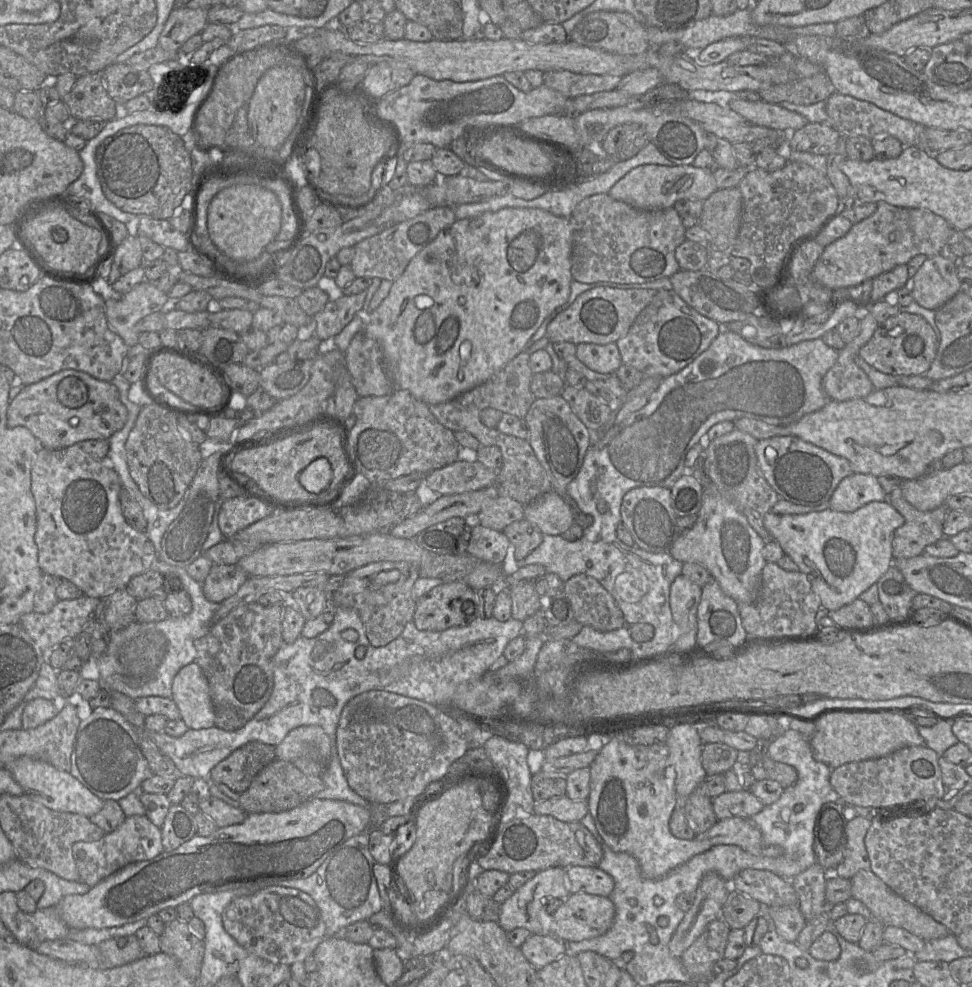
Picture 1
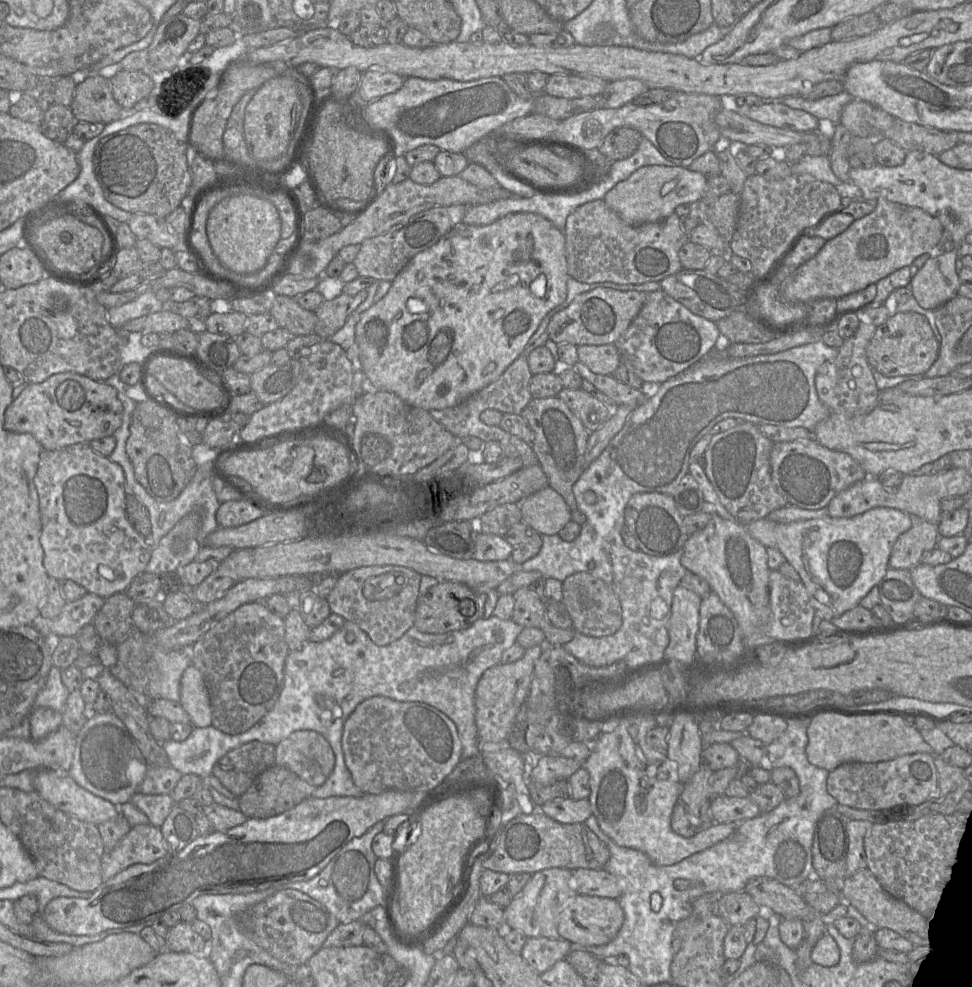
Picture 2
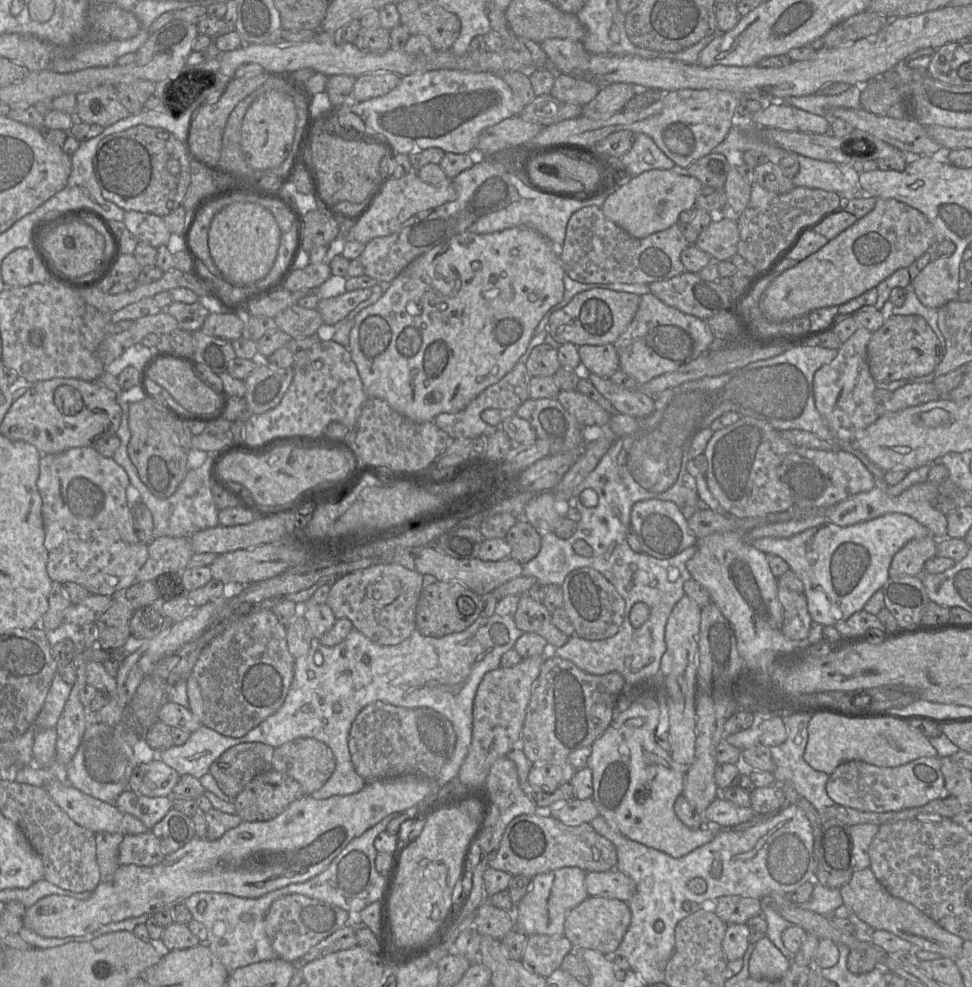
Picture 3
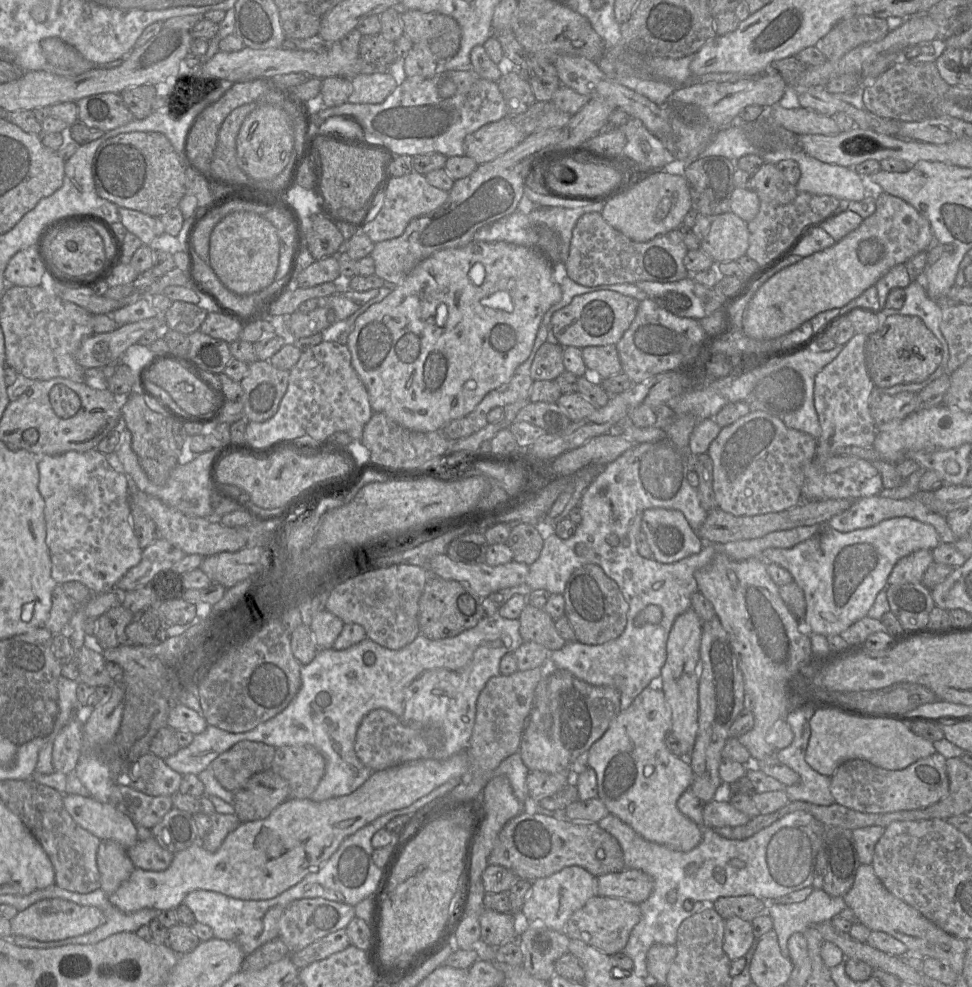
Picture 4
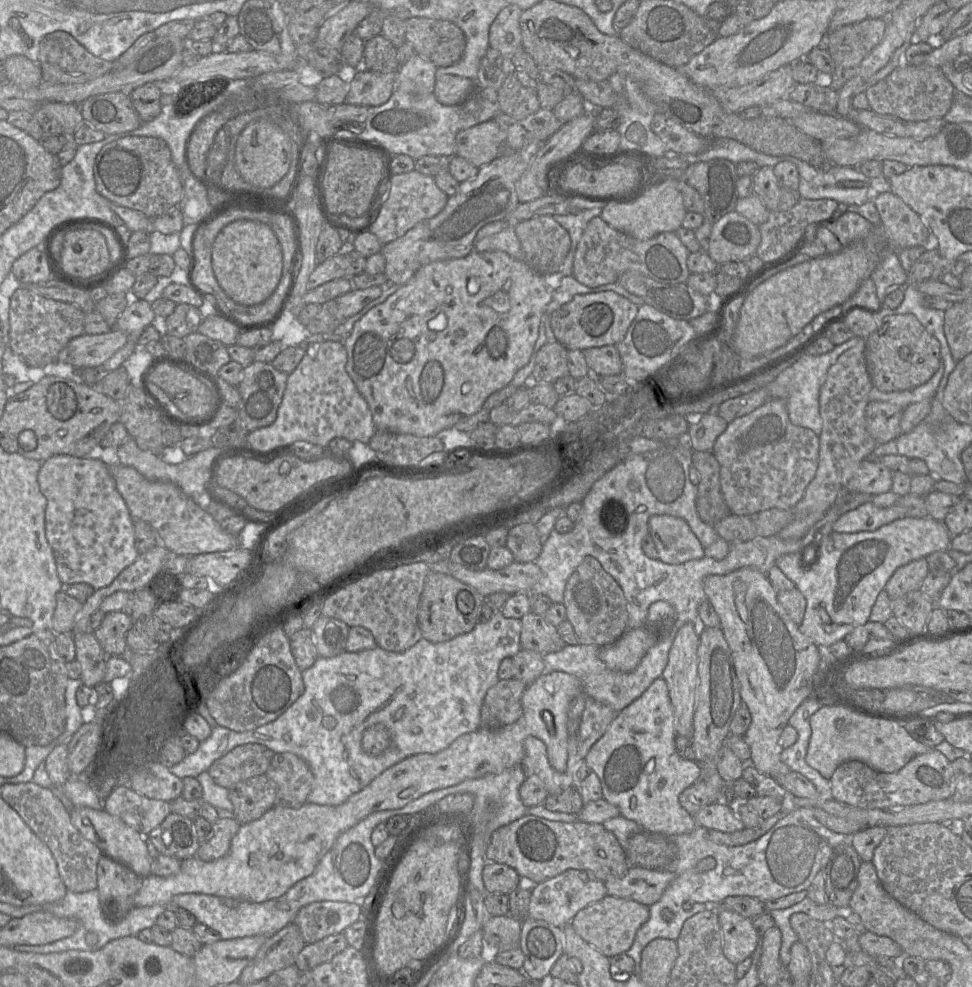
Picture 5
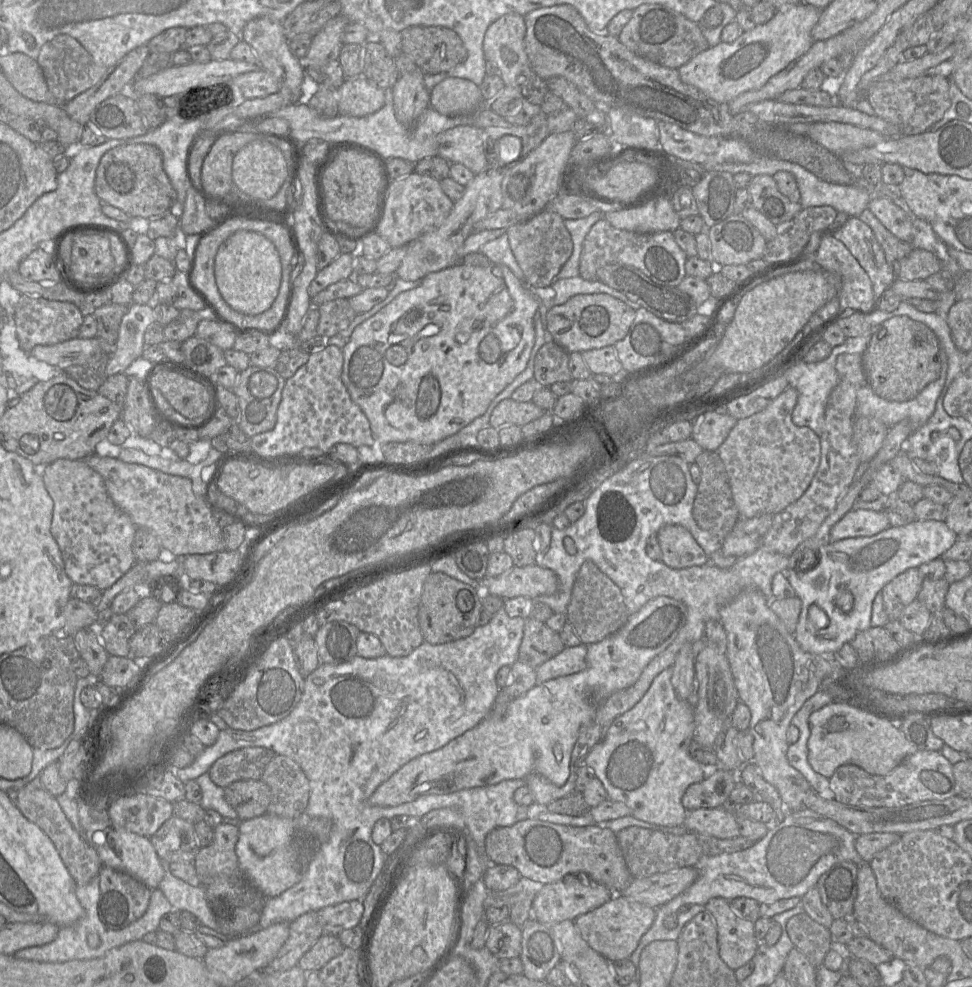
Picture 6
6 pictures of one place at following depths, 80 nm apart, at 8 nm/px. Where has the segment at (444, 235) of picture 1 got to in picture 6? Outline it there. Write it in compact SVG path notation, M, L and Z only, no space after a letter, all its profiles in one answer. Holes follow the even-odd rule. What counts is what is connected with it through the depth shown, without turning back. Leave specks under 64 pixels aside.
M462 262L427 274L420 284L400 293L387 306L358 325L343 350L342 381L353 402L367 416L377 444L388 442L418 442L435 444L451 436L485 413L491 401L527 366L535 343L534 315L541 305L535 290L518 279L505 265L490 263L486 267Z

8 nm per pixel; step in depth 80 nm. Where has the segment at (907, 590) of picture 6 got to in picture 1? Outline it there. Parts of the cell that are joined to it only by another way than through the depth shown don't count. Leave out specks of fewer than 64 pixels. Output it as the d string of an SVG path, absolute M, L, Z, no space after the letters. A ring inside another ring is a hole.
M900 486L895 487L885 501L905 518L905 523L894 532L892 546L895 560L918 556L924 553L926 546L944 536L943 527L949 511L946 505L920 511L904 498Z

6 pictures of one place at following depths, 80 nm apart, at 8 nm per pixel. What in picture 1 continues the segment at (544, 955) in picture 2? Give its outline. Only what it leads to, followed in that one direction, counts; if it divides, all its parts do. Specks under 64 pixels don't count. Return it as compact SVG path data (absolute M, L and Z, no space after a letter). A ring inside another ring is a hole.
M531 934L521 946L531 965L540 970L568 952L568 943L551 934Z

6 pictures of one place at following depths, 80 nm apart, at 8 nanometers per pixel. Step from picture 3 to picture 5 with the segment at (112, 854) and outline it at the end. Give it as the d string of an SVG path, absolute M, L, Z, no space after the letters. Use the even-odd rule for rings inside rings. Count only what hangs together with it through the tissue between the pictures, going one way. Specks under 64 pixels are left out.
M103 854L97 864L97 889L104 918L120 922L135 907L134 897L143 878L126 865Z

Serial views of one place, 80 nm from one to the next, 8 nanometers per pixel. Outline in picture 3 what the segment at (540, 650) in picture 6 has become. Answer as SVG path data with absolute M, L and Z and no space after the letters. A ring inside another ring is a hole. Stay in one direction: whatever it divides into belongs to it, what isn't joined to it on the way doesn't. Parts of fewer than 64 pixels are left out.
M528 593L519 596L517 611L514 615L517 627L524 633L536 633L548 643L549 649L565 645L569 638L551 621L551 613L541 602L533 600Z

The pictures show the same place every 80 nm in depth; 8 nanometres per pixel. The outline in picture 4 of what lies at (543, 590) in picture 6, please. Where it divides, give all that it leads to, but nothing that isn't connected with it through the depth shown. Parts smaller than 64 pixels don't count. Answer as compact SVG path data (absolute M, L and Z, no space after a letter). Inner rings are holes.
M440 554L430 560L428 570L431 576L457 581L485 598L493 592L525 583L529 566L514 560L497 566L485 562L467 564Z

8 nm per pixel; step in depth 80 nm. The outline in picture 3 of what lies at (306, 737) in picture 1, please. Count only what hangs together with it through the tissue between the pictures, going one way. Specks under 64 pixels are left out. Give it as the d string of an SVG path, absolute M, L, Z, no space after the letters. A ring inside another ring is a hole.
M296 738L275 748L272 769L297 781L305 795L319 790L335 770L331 749L314 738Z

